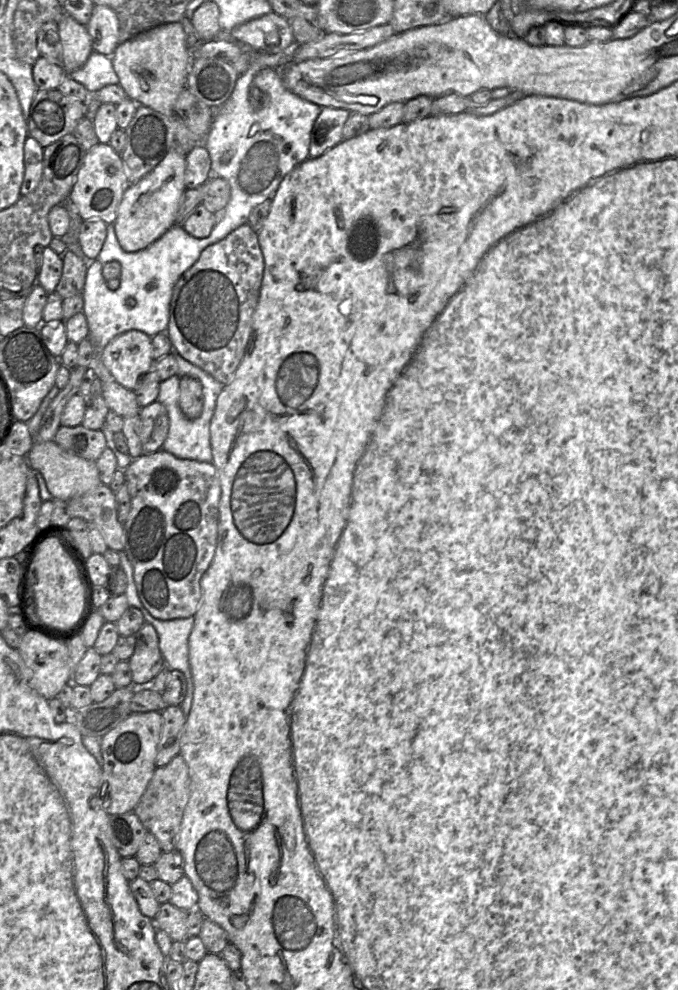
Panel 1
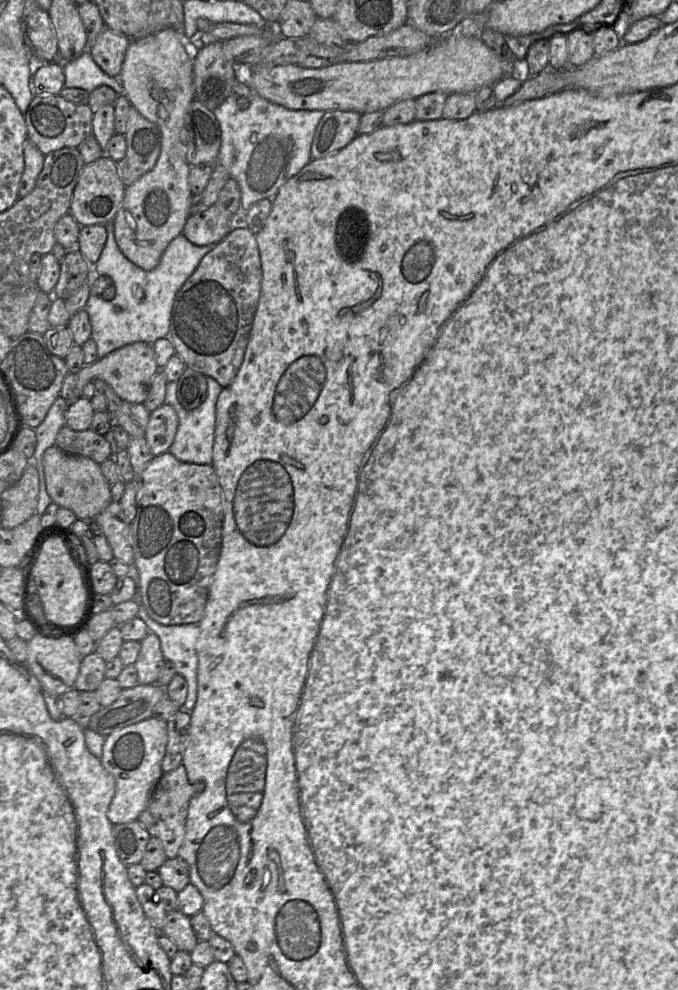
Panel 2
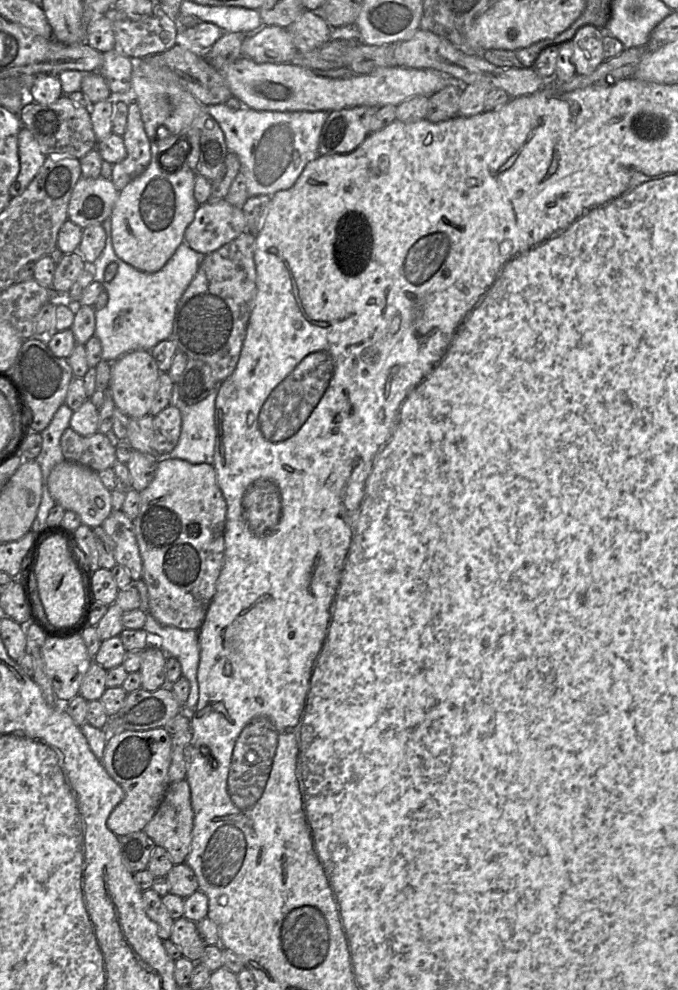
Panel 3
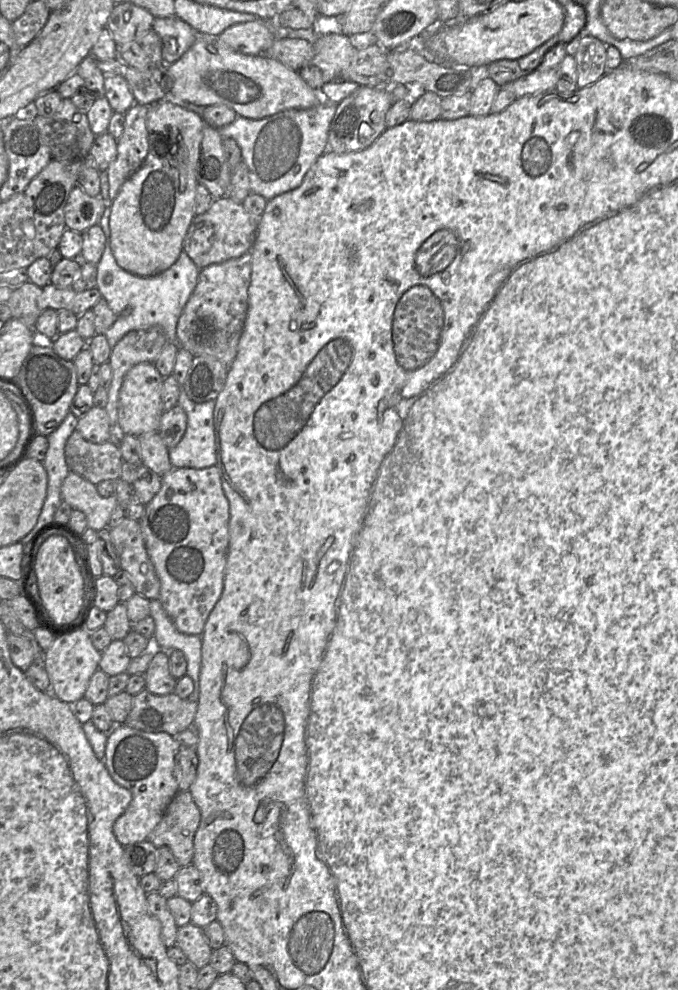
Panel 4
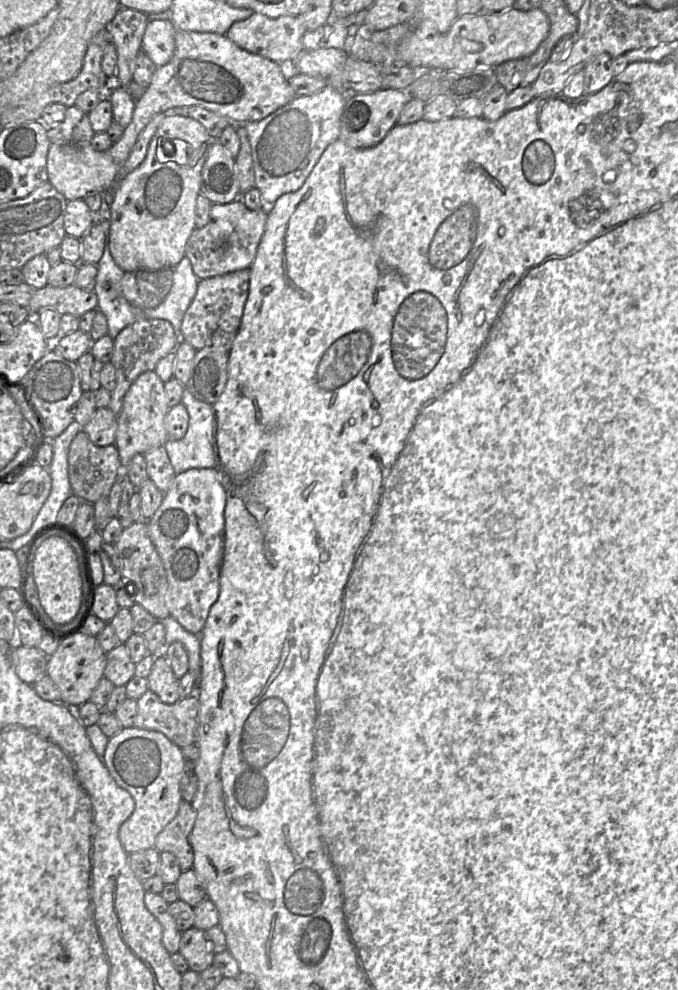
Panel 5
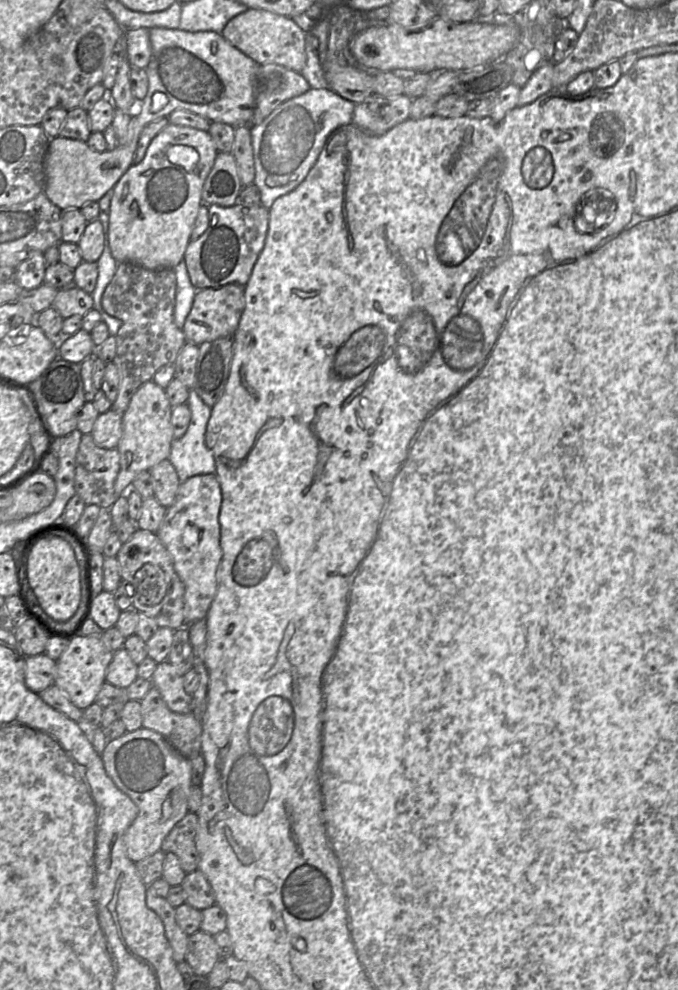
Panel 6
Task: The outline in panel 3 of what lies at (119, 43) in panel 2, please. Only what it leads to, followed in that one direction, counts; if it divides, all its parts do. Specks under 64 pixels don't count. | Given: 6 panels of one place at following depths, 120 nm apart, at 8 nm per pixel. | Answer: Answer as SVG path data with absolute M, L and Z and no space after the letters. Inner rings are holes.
M117 48L103 53L99 72L107 81L111 94L131 91L132 70L133 59L122 54Z

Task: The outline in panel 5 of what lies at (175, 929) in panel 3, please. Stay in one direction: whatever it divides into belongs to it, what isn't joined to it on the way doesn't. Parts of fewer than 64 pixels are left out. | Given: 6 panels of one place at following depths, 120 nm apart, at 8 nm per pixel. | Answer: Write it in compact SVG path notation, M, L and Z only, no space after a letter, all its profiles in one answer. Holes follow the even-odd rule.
M196 927L182 932L179 952L188 963L189 969L197 973L211 966L215 955L206 932Z

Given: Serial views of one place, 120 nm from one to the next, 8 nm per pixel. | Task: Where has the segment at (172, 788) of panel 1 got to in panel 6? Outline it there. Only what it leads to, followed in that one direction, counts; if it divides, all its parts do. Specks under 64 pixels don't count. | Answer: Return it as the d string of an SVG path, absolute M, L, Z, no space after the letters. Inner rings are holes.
M187 812L164 838L161 850L174 853L186 873L199 868L199 854L196 848L198 816L195 812Z

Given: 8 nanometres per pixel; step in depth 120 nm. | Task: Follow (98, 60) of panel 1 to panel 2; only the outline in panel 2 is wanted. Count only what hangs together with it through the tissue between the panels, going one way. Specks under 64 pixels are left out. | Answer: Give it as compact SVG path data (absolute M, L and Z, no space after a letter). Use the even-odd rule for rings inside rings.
M85 51L77 59L64 62L65 87L91 92L99 86L111 87L118 95L124 93L120 80L107 75L94 61L91 52Z

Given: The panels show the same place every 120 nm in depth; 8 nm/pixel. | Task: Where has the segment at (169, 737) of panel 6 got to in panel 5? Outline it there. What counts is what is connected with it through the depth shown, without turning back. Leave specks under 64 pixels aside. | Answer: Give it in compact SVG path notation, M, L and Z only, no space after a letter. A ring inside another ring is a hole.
M148 689L137 699L135 727L159 731L179 748L197 743L199 700L196 694L166 704Z

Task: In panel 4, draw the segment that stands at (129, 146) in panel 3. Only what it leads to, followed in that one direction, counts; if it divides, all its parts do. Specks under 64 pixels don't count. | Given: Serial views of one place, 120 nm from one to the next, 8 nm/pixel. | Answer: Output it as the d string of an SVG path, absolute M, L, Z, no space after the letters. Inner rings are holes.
M138 103L125 113L124 130L117 141L117 154L106 170L111 201L123 183L141 167L148 154L147 113L148 106Z

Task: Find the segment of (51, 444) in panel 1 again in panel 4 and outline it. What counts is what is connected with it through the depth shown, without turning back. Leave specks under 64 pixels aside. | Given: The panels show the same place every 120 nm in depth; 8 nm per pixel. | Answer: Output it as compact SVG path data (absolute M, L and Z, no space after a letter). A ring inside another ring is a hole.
M69 471L61 485L61 498L86 515L89 528L99 531L108 526L116 496L100 496L96 485Z

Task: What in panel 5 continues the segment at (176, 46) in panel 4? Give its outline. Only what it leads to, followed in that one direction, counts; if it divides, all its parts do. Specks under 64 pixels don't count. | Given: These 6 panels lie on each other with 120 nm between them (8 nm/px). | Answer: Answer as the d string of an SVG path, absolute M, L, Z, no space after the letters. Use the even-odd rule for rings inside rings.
M150 20L147 24L142 50L157 67L167 64L175 50L174 37L178 30L171 20Z

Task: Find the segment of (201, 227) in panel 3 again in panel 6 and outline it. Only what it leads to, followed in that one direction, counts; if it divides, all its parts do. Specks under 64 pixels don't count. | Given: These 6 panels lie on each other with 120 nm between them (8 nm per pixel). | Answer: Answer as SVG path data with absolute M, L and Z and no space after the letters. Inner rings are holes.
M212 204L208 210L208 228L197 240L189 242L184 253L190 281L196 290L217 289L231 283L245 286L264 246L269 210L262 205L245 207L241 204L230 207Z

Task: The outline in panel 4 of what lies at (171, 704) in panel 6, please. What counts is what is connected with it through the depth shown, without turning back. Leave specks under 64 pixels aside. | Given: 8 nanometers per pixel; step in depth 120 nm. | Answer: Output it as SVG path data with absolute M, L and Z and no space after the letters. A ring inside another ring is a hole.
M152 648L152 660L144 673L146 689L155 695L174 693L176 681L169 671L169 653L160 648Z

